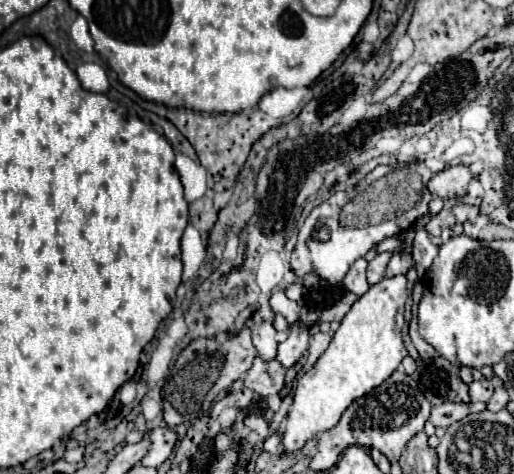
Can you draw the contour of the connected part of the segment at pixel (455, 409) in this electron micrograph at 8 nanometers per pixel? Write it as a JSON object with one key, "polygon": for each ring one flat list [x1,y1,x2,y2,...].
{"polygon":[[444,402,444,404,432,408,430,422,432,422,434,426,448,428,448,426,452,426,452,422,462,420,462,418,468,416,470,412,482,412,482,410,486,410,486,404,484,404,484,402,470,402,470,404]]}

